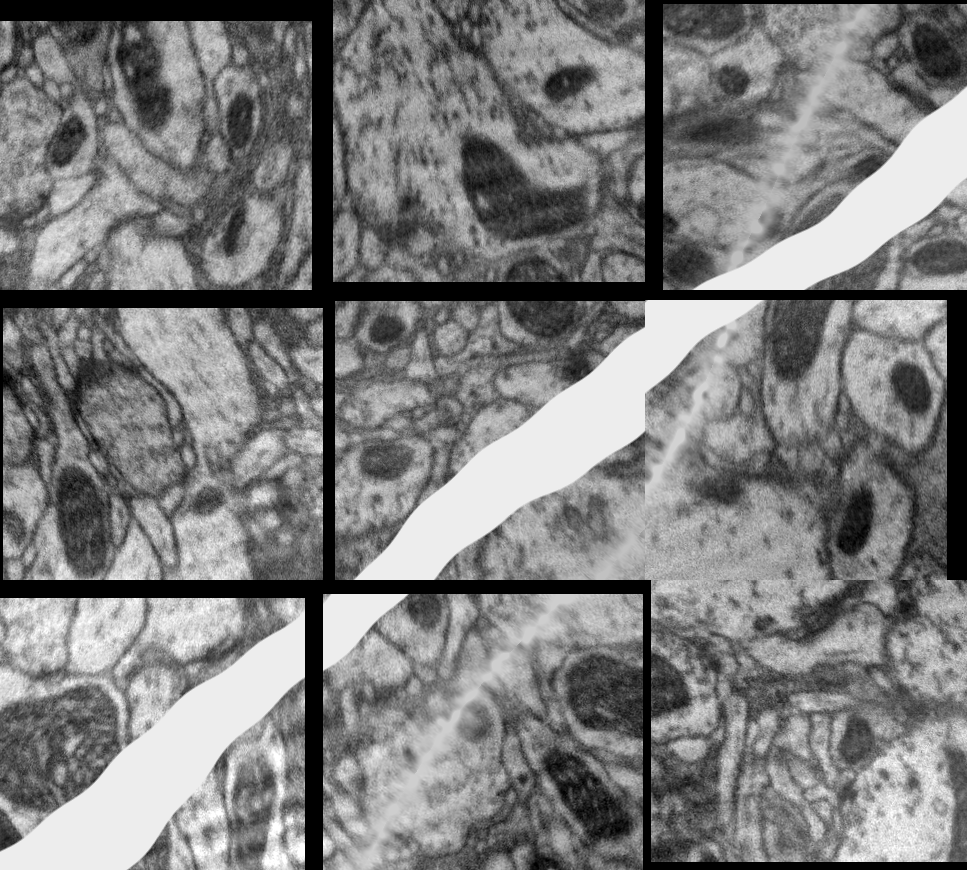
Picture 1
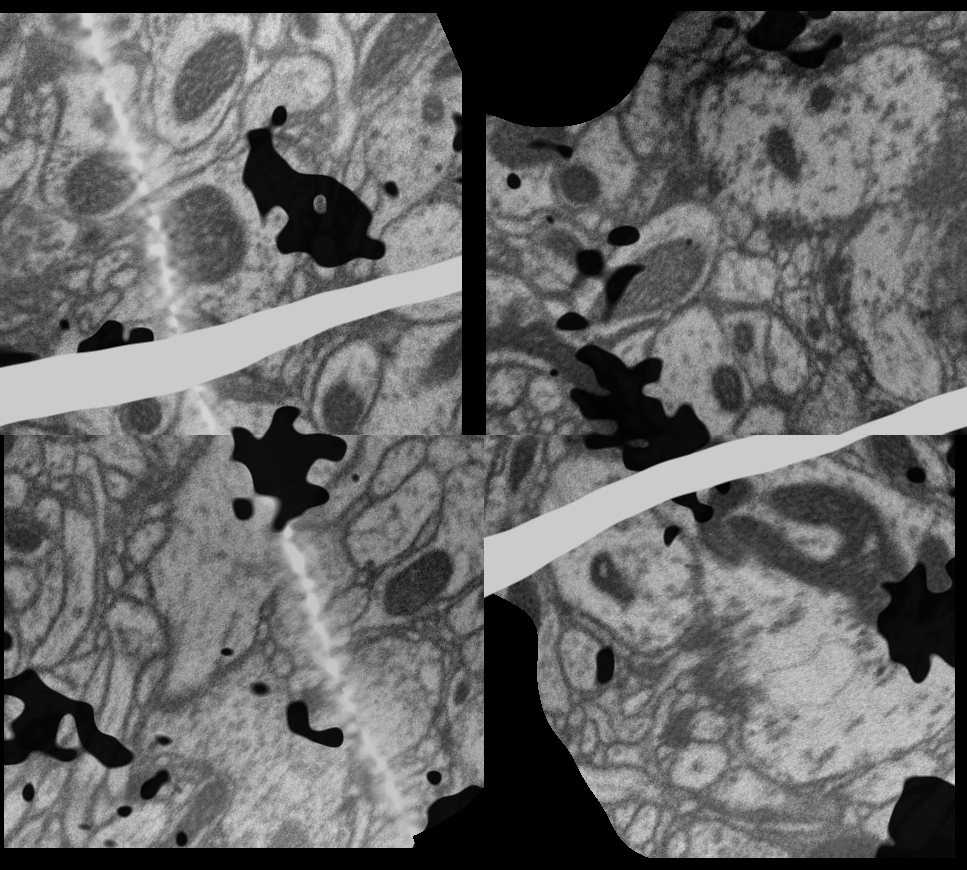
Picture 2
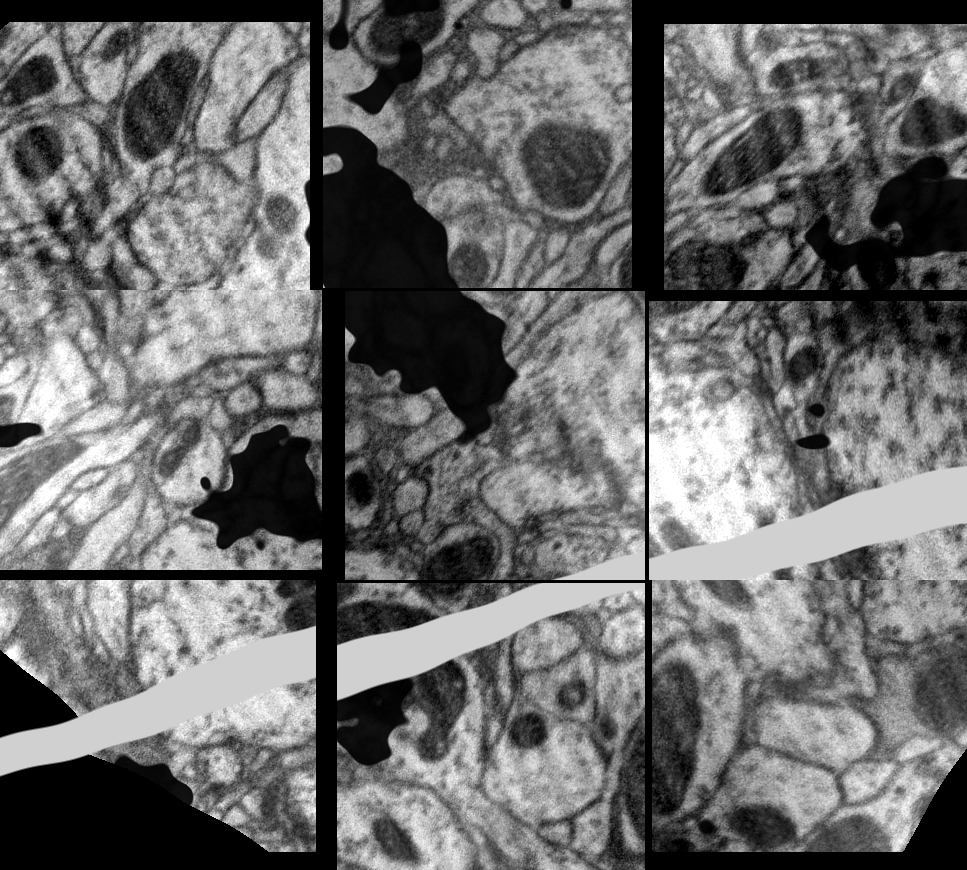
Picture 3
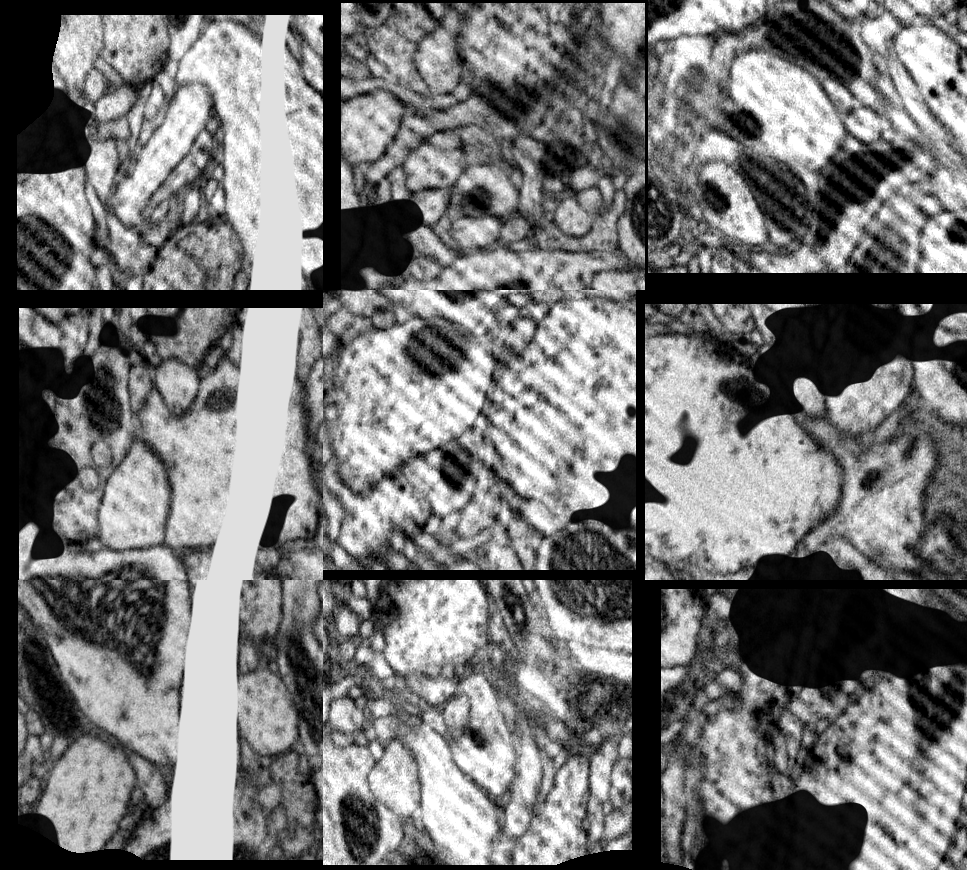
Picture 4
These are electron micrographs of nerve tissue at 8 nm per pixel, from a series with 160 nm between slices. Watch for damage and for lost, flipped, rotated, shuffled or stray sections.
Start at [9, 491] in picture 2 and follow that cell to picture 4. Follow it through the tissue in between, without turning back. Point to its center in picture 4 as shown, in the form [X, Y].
[571, 221]

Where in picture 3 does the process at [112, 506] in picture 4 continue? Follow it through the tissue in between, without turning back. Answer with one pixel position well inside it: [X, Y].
[254, 48]

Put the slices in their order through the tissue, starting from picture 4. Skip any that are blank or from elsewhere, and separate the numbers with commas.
4, 1, 3, 2

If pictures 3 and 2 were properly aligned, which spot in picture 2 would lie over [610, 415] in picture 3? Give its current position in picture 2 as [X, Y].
[943, 255]

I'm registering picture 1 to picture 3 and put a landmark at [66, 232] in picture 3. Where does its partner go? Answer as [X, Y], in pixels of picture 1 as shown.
[14, 365]

